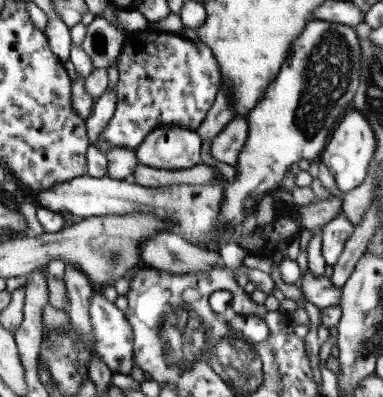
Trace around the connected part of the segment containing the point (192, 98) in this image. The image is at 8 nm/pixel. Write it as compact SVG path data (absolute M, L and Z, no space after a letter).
M152 28L134 32L124 31L122 45L120 53L114 59L118 71L114 112L93 146L98 148L99 142L107 142L108 150L113 147L137 148L143 142L143 138L160 125L176 125L195 130L212 106L219 90L220 75L211 50L199 40L195 43L178 33L167 33Z

